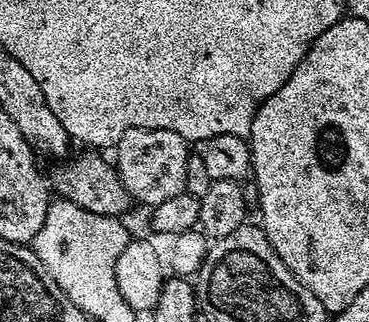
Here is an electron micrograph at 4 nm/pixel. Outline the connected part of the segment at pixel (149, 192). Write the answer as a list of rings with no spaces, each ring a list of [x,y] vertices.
[[[131,128],[122,134],[114,146],[116,160],[114,167],[120,176],[122,186],[126,186],[129,197],[140,204],[154,206],[185,192],[187,158],[190,155],[189,141],[184,140],[174,130],[157,128]]]

